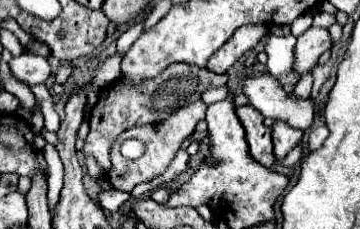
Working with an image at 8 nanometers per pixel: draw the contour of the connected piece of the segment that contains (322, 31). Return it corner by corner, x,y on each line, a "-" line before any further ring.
312,26
310,30
306,30
296,44
296,62
294,62
294,70
298,74
306,74
310,72
316,64
318,58
332,48
332,36
326,28
318,28

